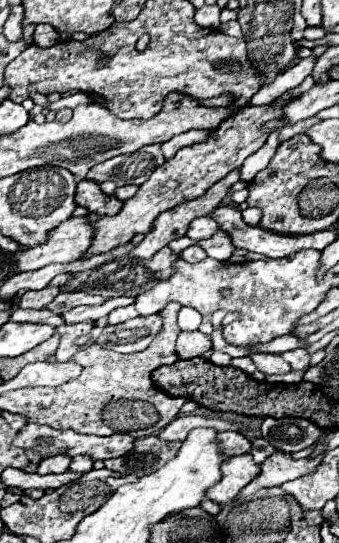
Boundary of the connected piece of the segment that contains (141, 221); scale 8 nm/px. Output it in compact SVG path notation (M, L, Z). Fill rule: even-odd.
M274 101L270 105L242 107L238 113L234 113L226 121L222 121L222 125L216 131L212 131L206 141L190 145L190 147L182 147L174 159L168 159L164 165L160 165L152 173L152 177L144 185L140 185L138 193L132 199L124 201L124 207L118 215L114 215L114 217L88 215L92 219L92 225L96 227L96 237L94 237L90 251L84 255L84 259L104 253L104 251L110 251L120 245L126 245L136 233L146 235L150 229L154 229L154 221L162 211L170 211L170 209L178 207L178 203L202 197L210 185L220 181L230 171L238 169L248 155L256 153L266 143L268 133L262 133L262 127L270 119L280 119L282 107L286 103L288 101L282 101L282 103Z

